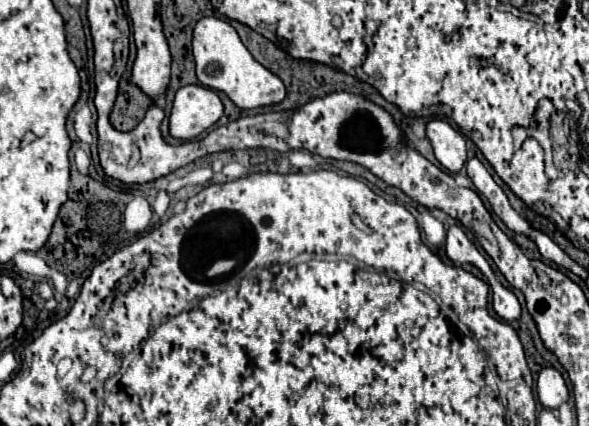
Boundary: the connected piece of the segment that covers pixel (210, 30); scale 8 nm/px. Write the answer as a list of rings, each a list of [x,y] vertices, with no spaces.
[[[202,17],[194,27],[192,49],[196,59],[196,75],[200,83],[206,83],[206,87],[226,93],[240,109],[276,105],[286,97],[284,83],[250,55],[250,51],[244,47],[230,23],[218,17]]]

